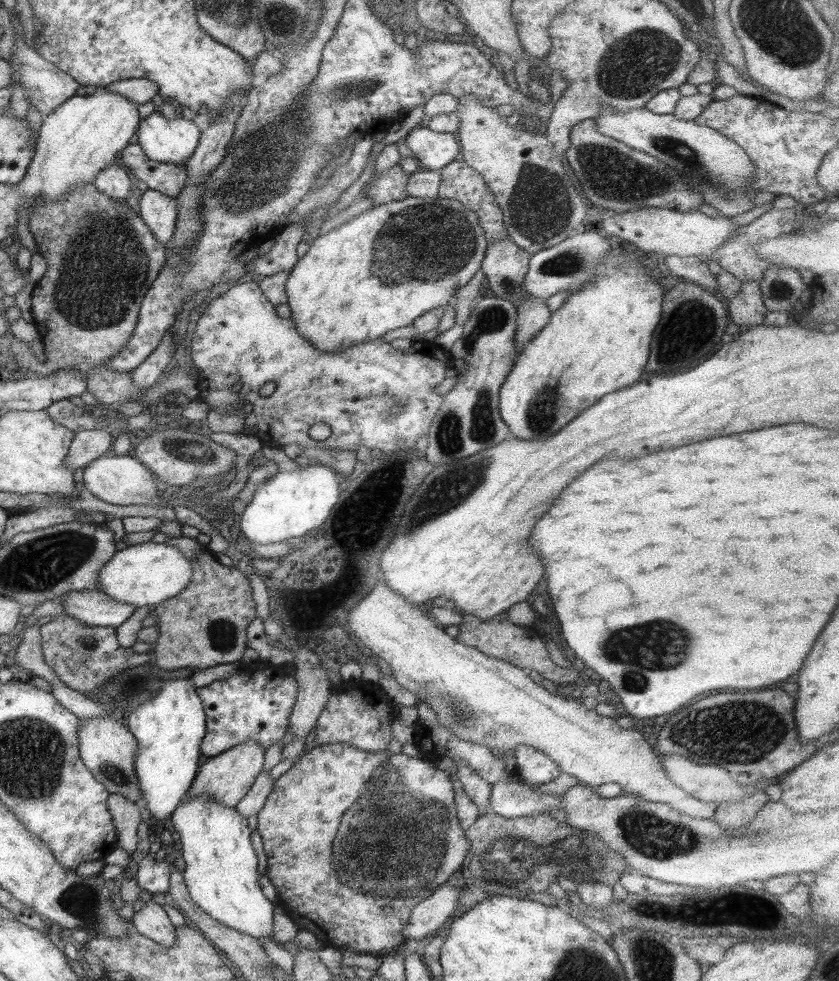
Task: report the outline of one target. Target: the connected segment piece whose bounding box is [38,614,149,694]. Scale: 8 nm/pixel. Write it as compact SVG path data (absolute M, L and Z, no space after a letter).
M65 614L48 620L38 628L40 647L45 664L63 682L67 688L81 694L91 693L103 688L111 678L125 671L126 668L141 666L149 659L147 653L136 653L118 645L115 631L111 627L92 627Z

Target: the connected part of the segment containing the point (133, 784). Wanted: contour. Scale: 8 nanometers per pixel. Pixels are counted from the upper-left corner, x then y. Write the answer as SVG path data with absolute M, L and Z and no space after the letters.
M91 718L81 721L81 726L76 730L79 757L85 768L91 772L97 782L100 782L109 794L122 794L127 800L134 802L143 809L140 788L134 773L135 750L137 742L132 739L132 734L125 726L123 719L118 718Z

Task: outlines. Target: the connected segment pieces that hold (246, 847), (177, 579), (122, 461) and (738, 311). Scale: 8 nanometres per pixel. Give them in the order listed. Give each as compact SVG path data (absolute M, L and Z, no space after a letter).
M207 795L181 799L171 814L179 834L185 869L181 873L193 902L213 920L248 934L270 939L272 903L261 893L256 880L258 862L249 841L247 820L235 808L215 802Z
M147 541L141 544L129 545L124 549L118 550L111 557L111 560L104 564L100 570L98 570L98 577L96 582L101 584L101 590L110 599L117 602L124 602L133 606L142 607L145 604L154 606L173 598L173 596L179 594L190 581L192 577L192 564L190 560L185 559L176 547L167 545L167 543L153 543Z
M129 454L122 456L114 455L109 457L96 458L89 462L83 469L84 487L99 500L107 504L117 504L117 506L159 506L161 499L157 496L158 488L155 486L155 477L148 468L141 464L135 457L129 457Z
M756 282L741 284L740 293L725 305L730 322L738 324L741 329L764 324L767 309L763 304L759 285Z

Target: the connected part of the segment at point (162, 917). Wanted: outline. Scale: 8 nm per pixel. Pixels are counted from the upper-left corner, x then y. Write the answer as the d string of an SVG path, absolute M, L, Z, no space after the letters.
M147 901L143 907L132 914L129 924L138 933L159 944L171 948L175 942L175 927L168 919L161 905Z

